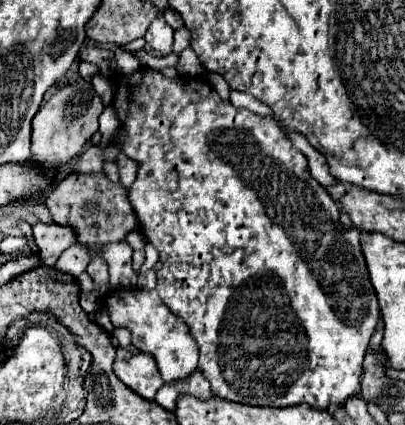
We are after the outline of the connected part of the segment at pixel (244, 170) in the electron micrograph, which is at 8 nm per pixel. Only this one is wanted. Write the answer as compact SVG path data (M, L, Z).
M140 67L138 71L134 71L132 75L112 75L110 77L110 83L114 85L114 99L112 99L112 107L116 111L116 117L120 121L120 127L118 131L110 137L110 141L114 141L122 153L126 153L130 159L134 159L140 167L138 167L138 177L136 181L132 183L132 187L128 189L128 195L130 195L130 203L138 215L138 221L142 225L142 233L144 237L148 239L148 243L152 243L158 251L160 251L160 261L162 261L162 269L158 271L158 285L156 285L156 291L160 295L160 299L170 307L172 313L176 313L178 317L182 317L188 327L190 327L190 335L196 339L198 343L198 349L200 349L200 361L198 361L198 367L202 369L202 373L206 375L206 379L210 381L212 385L212 393L222 397L222 399L228 399L228 401L236 401L236 403L244 403L244 405L260 405L260 407L290 407L290 405L300 405L300 403L306 403L306 405L312 405L314 409L328 409L330 405L344 405L346 399L350 397L356 397L360 395L360 375L362 375L362 361L364 361L364 355L366 355L366 349L368 349L368 343L370 343L370 337L372 333L376 331L378 327L378 321L380 321L380 309L378 309L378 301L376 301L376 293L372 289L372 283L370 283L370 277L368 277L368 269L366 269L366 261L364 261L364 255L362 255L362 249L360 249L360 231L358 229L346 229L342 223L340 223L340 207L338 203L326 193L326 189L310 175L308 171L308 161L306 157L292 145L292 141L286 137L286 133L274 123L272 117L262 117L262 115L254 115L252 111L248 109L238 109L228 101L220 99L220 95L214 91L214 87L202 79L202 77L176 77L176 79L168 79L164 77L160 71L156 69L150 69L150 67Z

